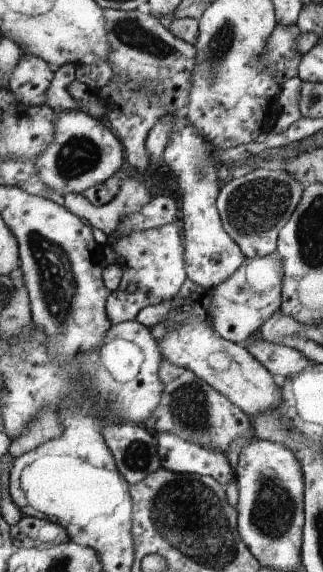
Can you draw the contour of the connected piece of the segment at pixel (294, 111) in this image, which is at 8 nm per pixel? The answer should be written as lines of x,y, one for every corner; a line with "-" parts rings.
299,75
284,82
280,96
282,110
274,133
286,131
294,121
303,117
299,104
303,88
303,79

